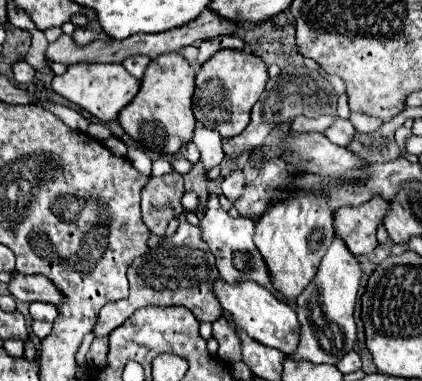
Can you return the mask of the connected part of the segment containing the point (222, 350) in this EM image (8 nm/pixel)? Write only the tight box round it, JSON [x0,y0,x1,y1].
[212,318,242,363]

